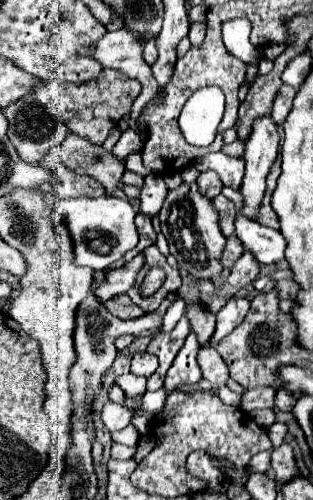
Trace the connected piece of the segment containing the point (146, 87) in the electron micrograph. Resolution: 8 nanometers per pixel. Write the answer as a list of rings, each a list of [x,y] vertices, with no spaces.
[[[123,27],[123,29],[119,29],[119,31],[107,33],[107,35],[101,39],[101,43],[97,43],[97,45],[93,45],[93,47],[81,49],[81,55],[93,55],[99,63],[103,63],[103,67],[117,69],[117,71],[125,73],[127,77],[133,77],[133,79],[137,79],[137,81],[141,83],[143,91],[141,91],[141,95],[135,99],[135,103],[133,103],[133,107],[131,107],[129,120],[129,127],[137,132],[141,139],[145,139],[145,135],[136,125],[137,115],[143,111],[145,103],[149,103],[149,99],[151,99],[153,95],[157,95],[157,91],[159,91],[159,85],[157,85],[157,81],[153,79],[151,69],[149,69],[149,65],[147,65],[145,59],[143,59],[143,47],[145,47],[143,35],[139,35],[139,33],[135,33],[135,31],[127,29],[127,27]]]

